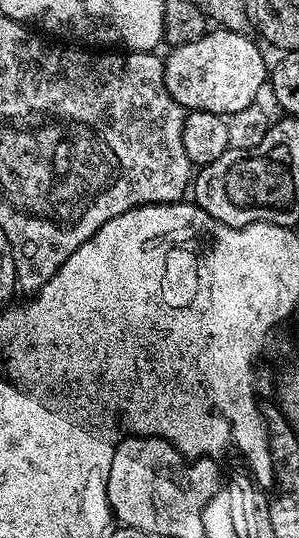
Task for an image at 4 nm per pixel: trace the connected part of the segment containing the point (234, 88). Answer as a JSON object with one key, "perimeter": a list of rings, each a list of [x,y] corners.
{"perimeter":[[[214,29],[191,44],[173,48],[164,59],[168,93],[187,112],[207,111],[227,117],[253,105],[262,86],[267,86],[268,63],[266,67],[261,49],[248,36],[241,31]]]}

